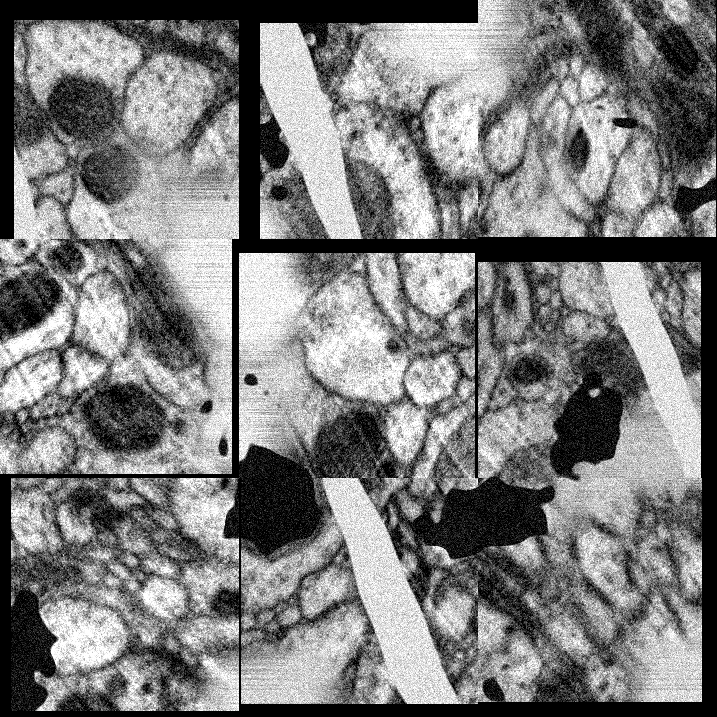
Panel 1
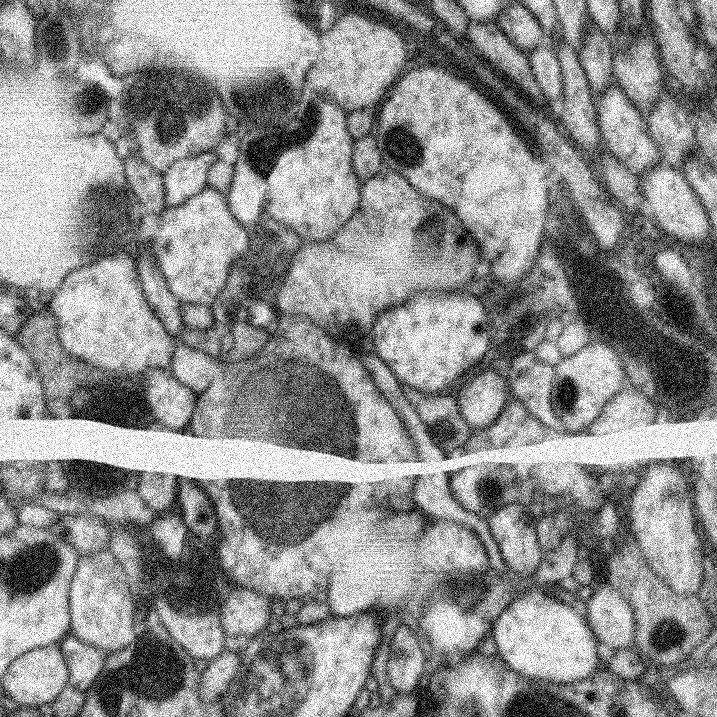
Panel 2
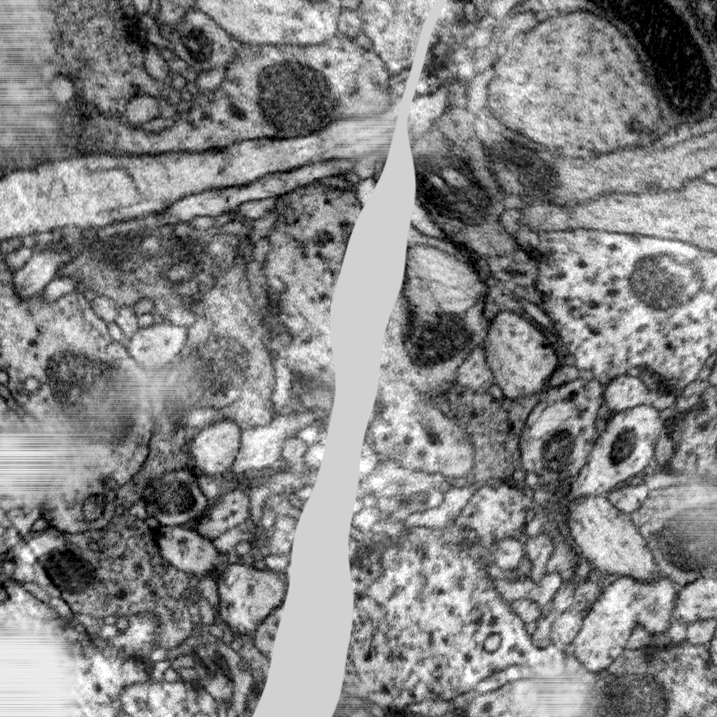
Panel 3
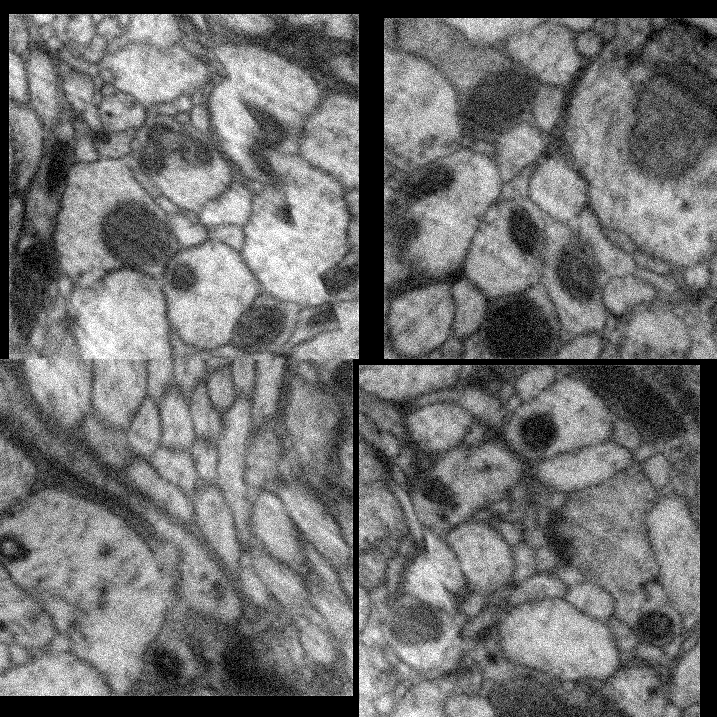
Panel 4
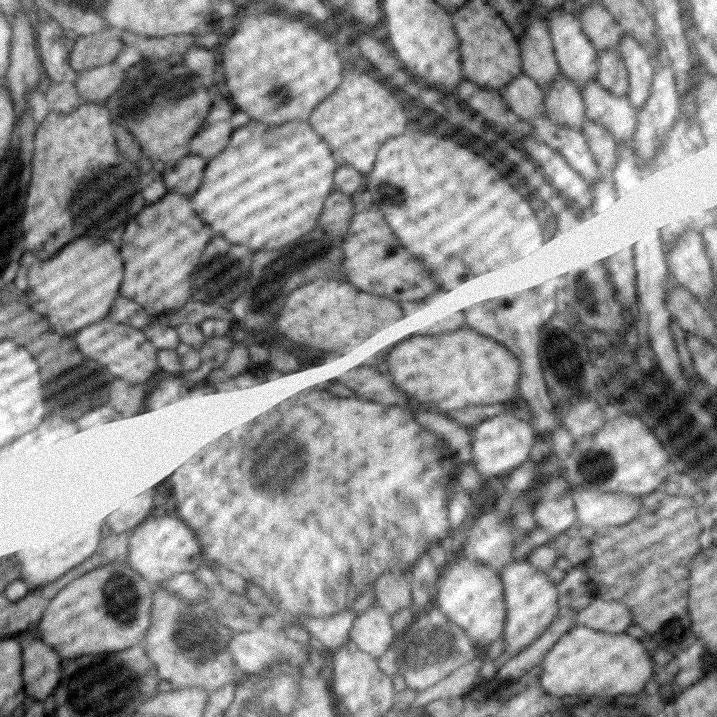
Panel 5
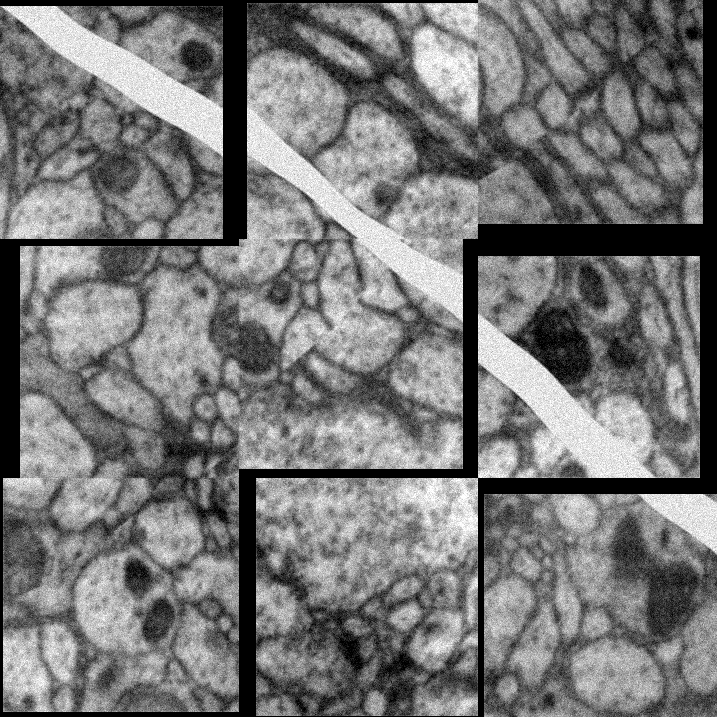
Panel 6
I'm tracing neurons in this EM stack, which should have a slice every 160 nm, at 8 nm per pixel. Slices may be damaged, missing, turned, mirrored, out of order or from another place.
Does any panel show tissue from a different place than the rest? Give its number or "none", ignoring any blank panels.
3

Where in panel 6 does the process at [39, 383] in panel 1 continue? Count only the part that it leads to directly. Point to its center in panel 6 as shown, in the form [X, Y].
[24, 682]

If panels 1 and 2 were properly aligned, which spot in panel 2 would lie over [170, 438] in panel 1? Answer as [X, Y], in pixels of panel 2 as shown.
[192, 682]

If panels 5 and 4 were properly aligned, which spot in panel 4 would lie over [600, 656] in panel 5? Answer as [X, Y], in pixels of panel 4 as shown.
[579, 638]

